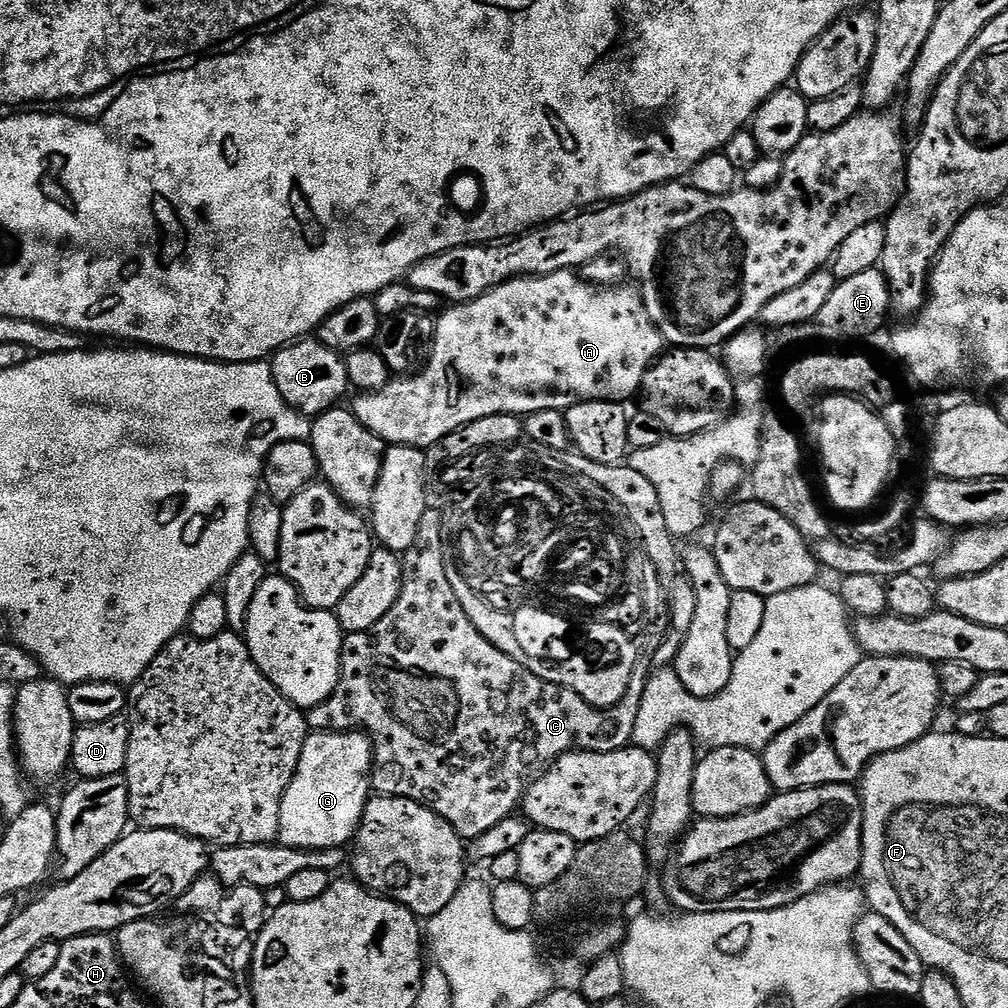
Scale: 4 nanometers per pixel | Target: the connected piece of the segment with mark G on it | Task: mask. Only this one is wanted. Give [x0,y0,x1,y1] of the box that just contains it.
[279,731,372,850]

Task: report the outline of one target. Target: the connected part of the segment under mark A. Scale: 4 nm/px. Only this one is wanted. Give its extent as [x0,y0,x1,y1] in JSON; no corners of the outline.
[350,270,666,449]

